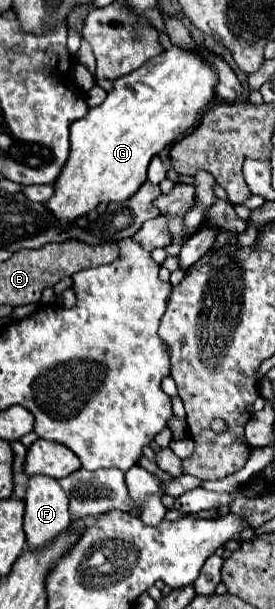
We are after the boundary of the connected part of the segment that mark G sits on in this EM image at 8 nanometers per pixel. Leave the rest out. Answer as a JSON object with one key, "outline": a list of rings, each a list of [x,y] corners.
{"outline":[[[171,47],[157,57],[151,57],[129,75],[115,79],[113,89],[107,93],[105,101],[89,109],[85,119],[77,119],[69,127],[69,159],[65,163],[65,169],[53,183],[53,197],[43,203],[61,223],[61,229],[65,231],[67,227],[71,227],[79,217],[93,211],[99,203],[119,203],[131,197],[145,183],[149,161],[159,155],[171,141],[183,137],[199,123],[199,117],[209,107],[215,95],[215,85],[217,75],[211,71],[211,67],[199,55],[183,51],[179,47]]]}

